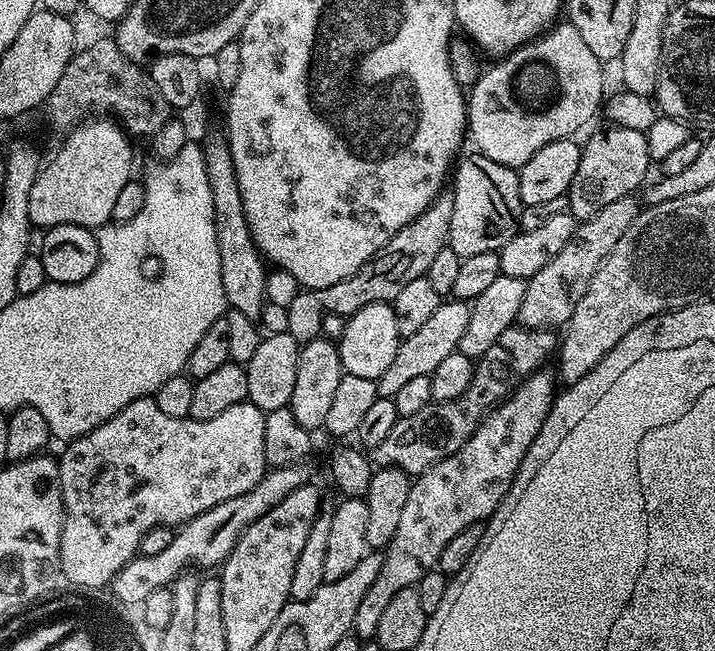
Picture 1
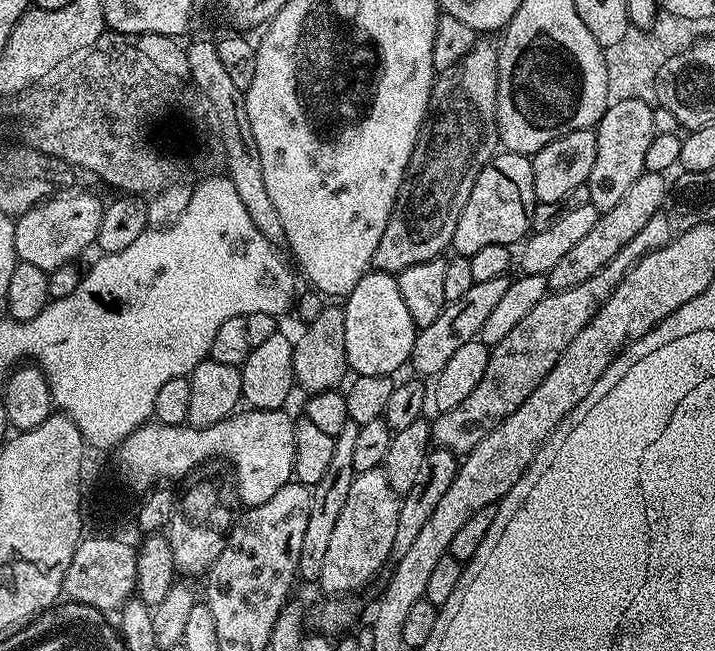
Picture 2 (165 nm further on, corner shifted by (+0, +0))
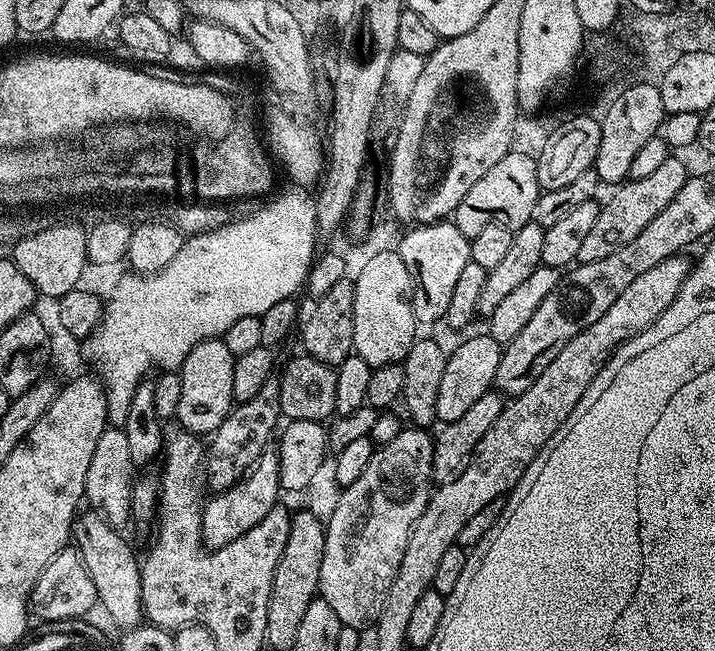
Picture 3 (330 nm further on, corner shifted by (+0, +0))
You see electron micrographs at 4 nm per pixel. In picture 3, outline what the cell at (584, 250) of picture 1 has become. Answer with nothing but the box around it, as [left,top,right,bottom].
[576,154,690,263]

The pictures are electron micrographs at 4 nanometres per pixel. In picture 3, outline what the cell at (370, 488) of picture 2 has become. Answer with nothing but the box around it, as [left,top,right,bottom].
[318,426,434,630]

